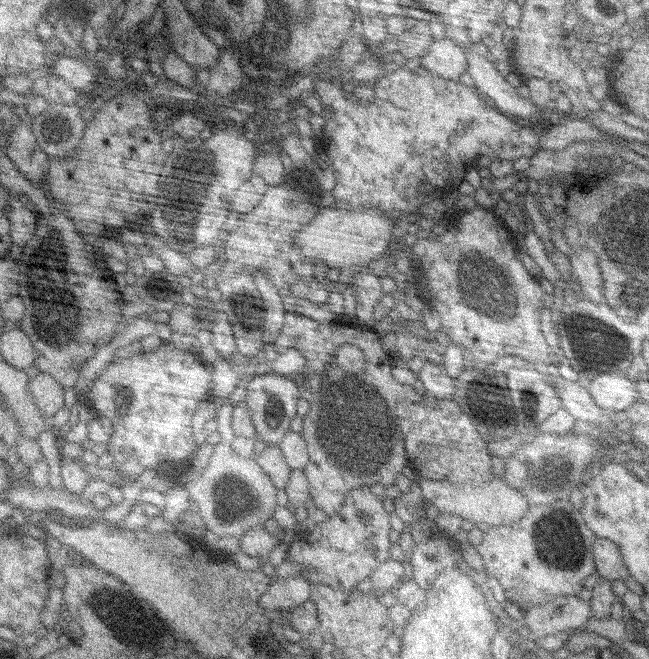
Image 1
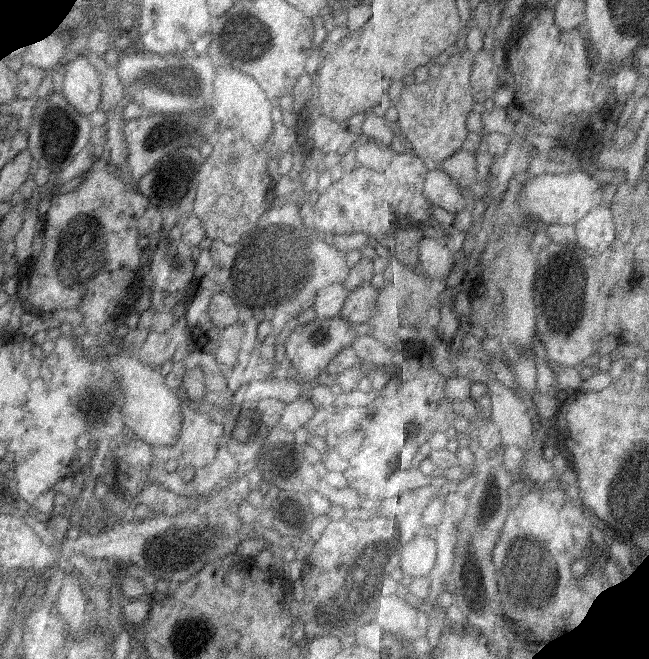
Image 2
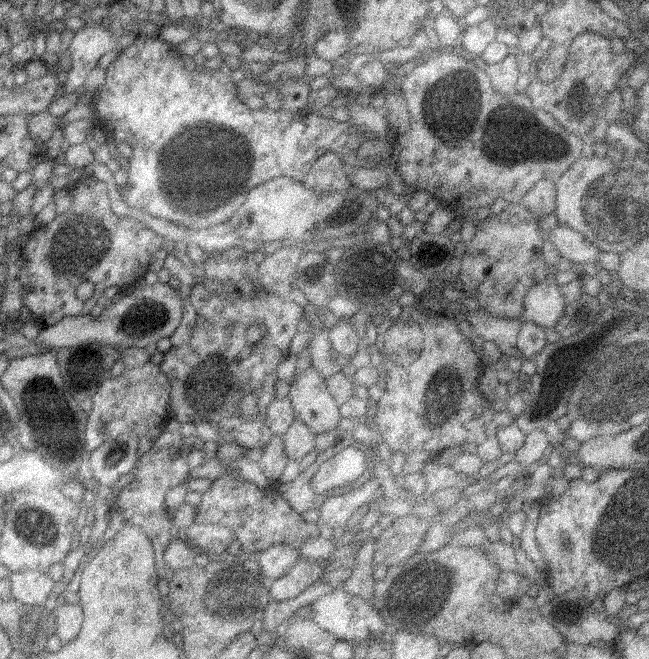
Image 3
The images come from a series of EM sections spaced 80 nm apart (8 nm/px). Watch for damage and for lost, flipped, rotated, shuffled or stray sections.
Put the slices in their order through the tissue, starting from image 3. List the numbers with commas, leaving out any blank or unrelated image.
3, 2, 1

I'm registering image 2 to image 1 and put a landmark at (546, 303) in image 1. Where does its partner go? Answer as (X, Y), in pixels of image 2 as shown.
(61, 196)

